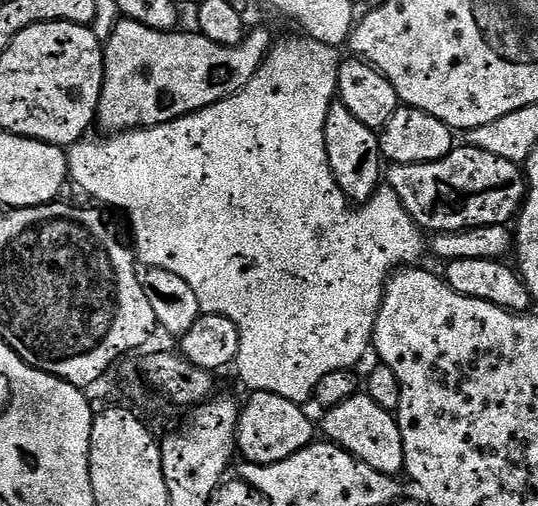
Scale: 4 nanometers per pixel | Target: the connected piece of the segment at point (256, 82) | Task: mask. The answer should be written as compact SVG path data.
M300 36L301 38L283 38L274 43L271 49L267 51L267 56L263 63L257 68L257 72L253 76L253 80L249 80L249 84L245 84L245 88L238 90L233 96L229 96L225 100L221 100L217 104L213 104L209 108L201 108L192 114L181 116L172 122L166 122L160 126L145 126L141 130L124 130L122 132L112 133L110 136L99 136L103 138L91 138L80 140L74 146L67 150L67 173L72 183L76 182L85 193L91 198L96 198L104 207L116 206L119 210L127 213L127 218L131 221L131 234L135 237L134 253L137 255L138 261L143 266L152 266L153 268L165 268L165 272L173 272L173 276L181 276L181 280L185 280L185 284L189 284L189 288L193 288L193 296L197 296L197 304L200 311L204 314L216 314L217 316L225 316L229 320L233 320L233 324L239 333L239 351L233 363L234 369L239 369L239 378L248 386L248 391L269 392L273 396L281 396L290 402L300 404L306 403L314 395L317 380L321 380L321 376L329 376L329 372L337 372L338 370L351 370L363 358L363 353L369 350L373 342L373 333L375 330L375 320L379 306L383 302L383 287L387 285L388 278L395 273L396 270L406 267L408 264L415 264L419 257L422 256L423 250L425 254L425 237L424 231L409 216L407 209L401 204L401 200L394 194L390 188L380 188L368 202L362 204L352 204L343 193L337 189L335 177L329 168L329 156L325 152L325 116L332 102L336 101L337 91L339 89L339 63L341 61L340 51L336 47L329 44L319 43L317 40Z

